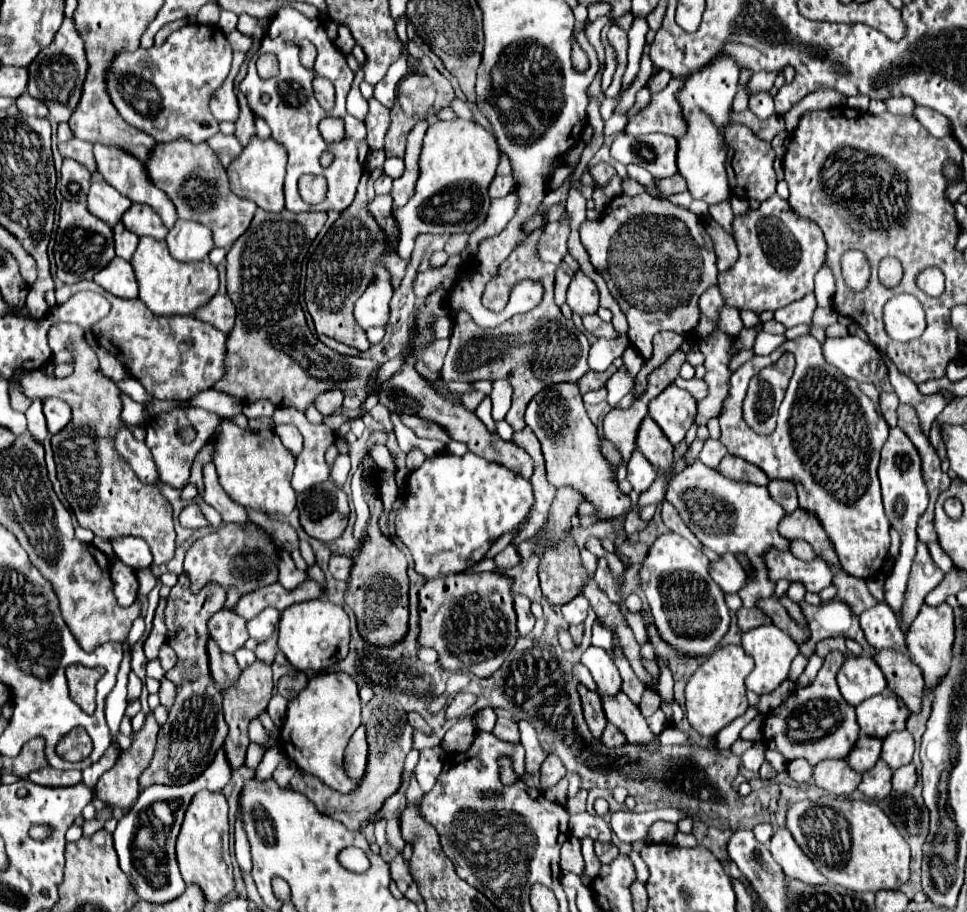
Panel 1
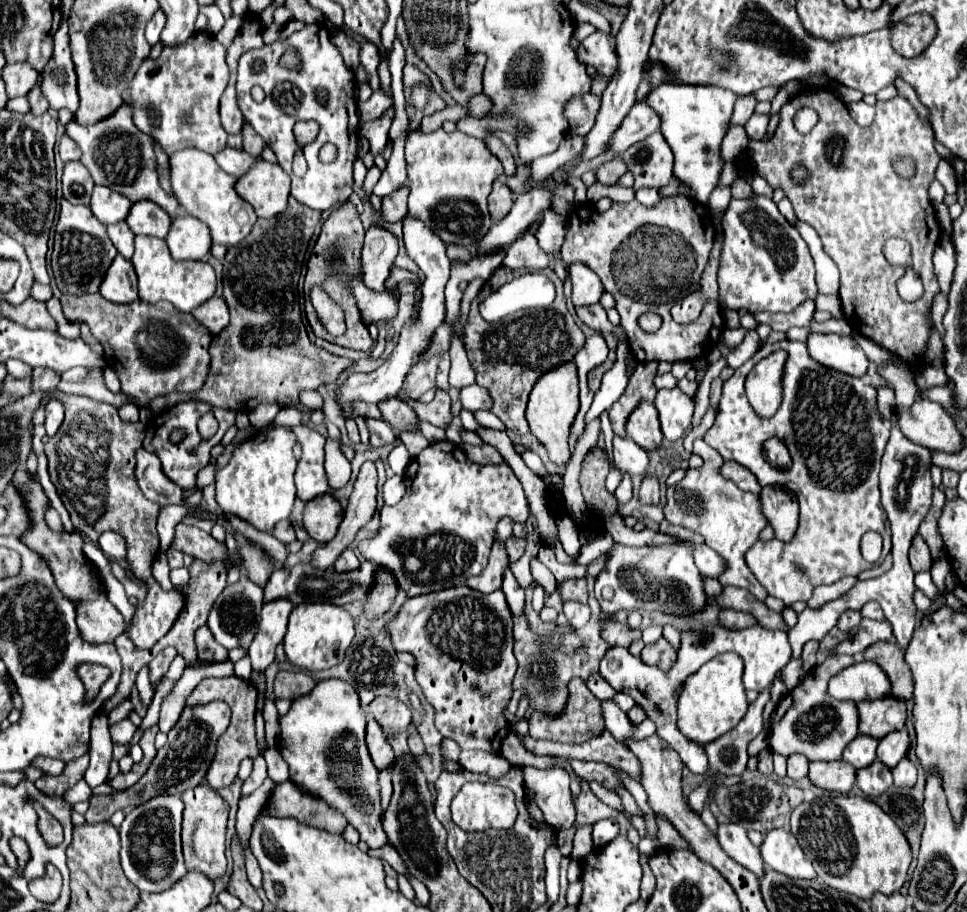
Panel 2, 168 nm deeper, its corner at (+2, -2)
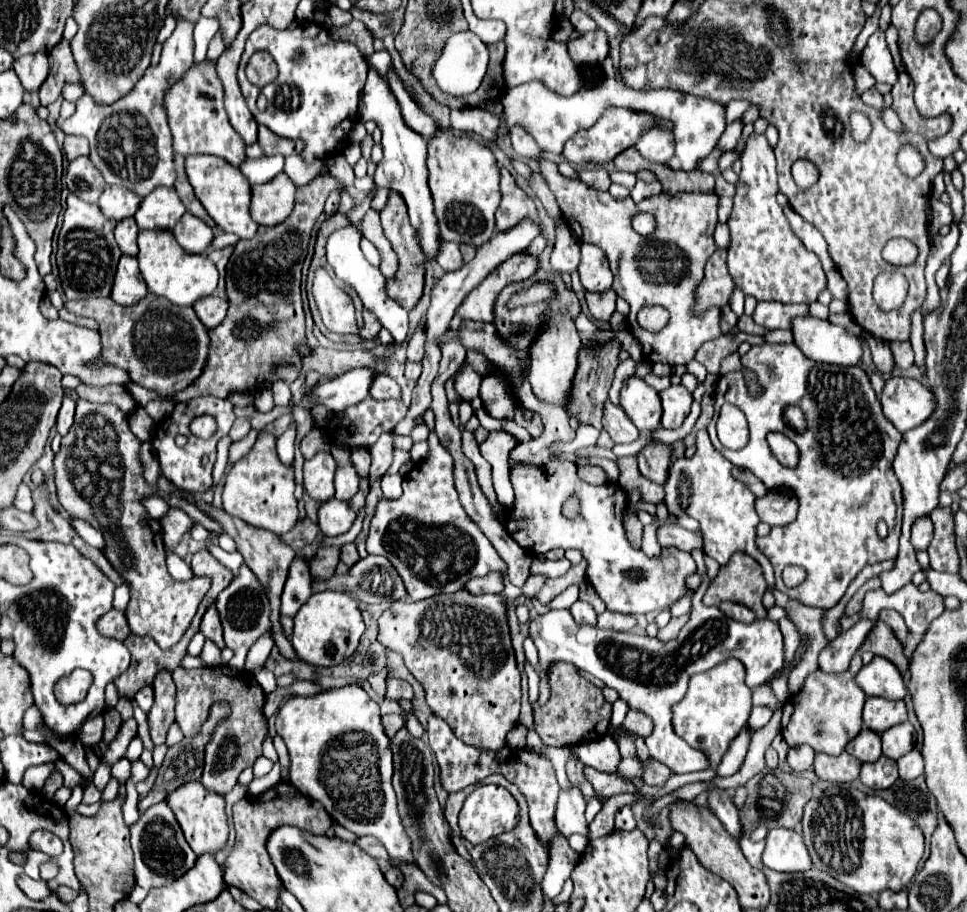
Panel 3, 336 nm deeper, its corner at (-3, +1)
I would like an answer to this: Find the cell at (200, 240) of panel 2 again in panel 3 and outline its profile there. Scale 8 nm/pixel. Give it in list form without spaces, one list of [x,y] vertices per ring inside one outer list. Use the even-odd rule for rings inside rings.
[[[185,213],[179,219],[173,229],[173,235],[187,253],[205,253],[205,249],[213,241],[213,229],[191,213]]]

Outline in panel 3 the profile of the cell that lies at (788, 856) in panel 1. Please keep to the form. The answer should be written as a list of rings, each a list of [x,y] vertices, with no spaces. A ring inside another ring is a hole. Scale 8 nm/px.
[[[775,827],[765,839],[763,863],[773,871],[797,873],[811,869],[811,857],[803,845],[803,837],[797,831]]]

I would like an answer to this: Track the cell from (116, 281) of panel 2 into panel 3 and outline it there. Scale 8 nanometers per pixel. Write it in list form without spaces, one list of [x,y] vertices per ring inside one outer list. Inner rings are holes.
[[[123,255],[115,273],[115,283],[111,291],[111,299],[119,305],[133,305],[147,295],[147,285],[141,277],[139,265],[135,257]]]

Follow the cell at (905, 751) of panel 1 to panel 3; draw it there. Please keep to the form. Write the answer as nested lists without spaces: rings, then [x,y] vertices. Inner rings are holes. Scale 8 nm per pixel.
[[[909,721],[899,723],[891,729],[887,729],[881,739],[883,739],[883,755],[891,757],[891,759],[899,759],[905,753],[909,753],[913,749],[913,725]]]

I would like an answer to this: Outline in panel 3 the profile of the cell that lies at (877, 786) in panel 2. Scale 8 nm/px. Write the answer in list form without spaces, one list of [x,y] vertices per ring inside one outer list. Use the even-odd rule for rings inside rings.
[[[883,755],[875,763],[863,763],[859,779],[869,789],[889,789],[897,781],[897,761]]]

